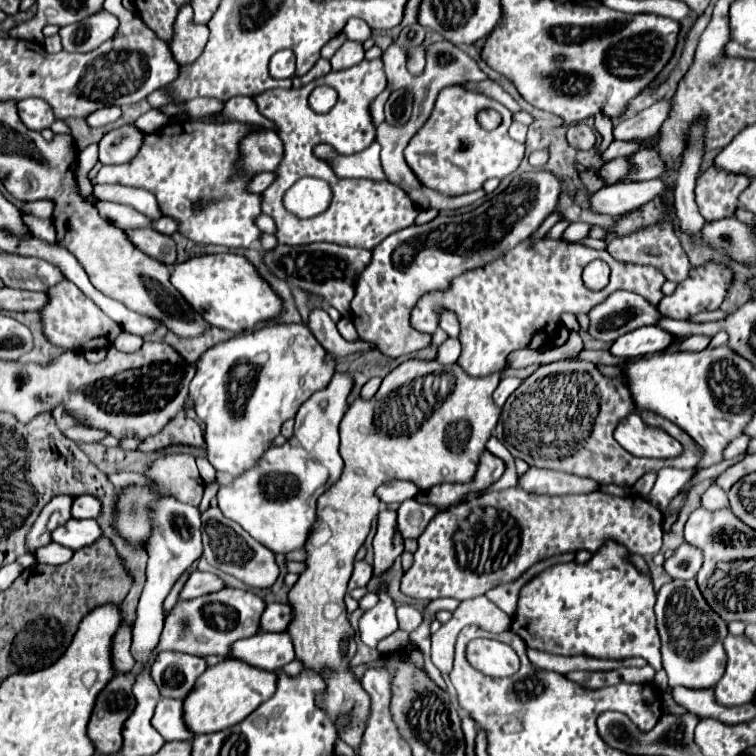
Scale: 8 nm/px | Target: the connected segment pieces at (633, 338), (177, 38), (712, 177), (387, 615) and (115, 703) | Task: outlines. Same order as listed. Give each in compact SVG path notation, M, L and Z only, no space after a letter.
M658 326L638 328L636 332L628 332L628 336L620 336L610 348L612 356L624 356L624 358L638 358L646 354L656 354L664 348L668 348L674 342L674 336L660 330Z
M184 4L178 10L174 22L174 34L168 46L178 64L190 64L192 60L196 60L196 56L200 56L208 42L208 26L196 24L192 20L192 14L194 14L192 6Z
M708 168L696 180L696 204L706 222L728 218L738 208L738 196L748 188L748 176L732 176L720 168Z
M384 582L378 586L376 596L378 596L378 604L372 610L366 610L360 618L360 638L366 646L372 646L372 648L378 644L378 640L398 630L396 604L386 592Z
M132 674L114 676L98 694L88 736L98 754L118 754L122 748L122 724L130 716L136 700L132 696Z

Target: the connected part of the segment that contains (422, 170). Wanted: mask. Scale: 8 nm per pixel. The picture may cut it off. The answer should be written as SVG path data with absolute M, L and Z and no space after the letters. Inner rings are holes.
M446 86L436 98L432 116L410 138L404 150L406 164L416 174L422 186L444 196L460 196L480 190L488 178L502 180L510 176L524 158L524 144L508 136L510 124L512 112L500 102L476 92L468 92L460 86ZM484 108L492 108L502 114L502 124L492 132L482 130L476 122L476 114Z

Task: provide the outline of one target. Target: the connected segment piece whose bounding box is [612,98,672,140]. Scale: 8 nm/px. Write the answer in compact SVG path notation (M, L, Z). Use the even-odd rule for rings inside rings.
M662 98L650 108L638 112L636 116L620 120L618 126L614 126L612 134L616 140L630 140L630 138L650 140L668 120L670 112L672 112L672 98Z

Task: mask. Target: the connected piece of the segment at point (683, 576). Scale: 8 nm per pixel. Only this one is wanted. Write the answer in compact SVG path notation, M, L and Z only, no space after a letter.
M682 544L672 558L664 562L664 570L672 580L692 580L696 572L700 570L702 556L698 548L692 548L690 544Z

